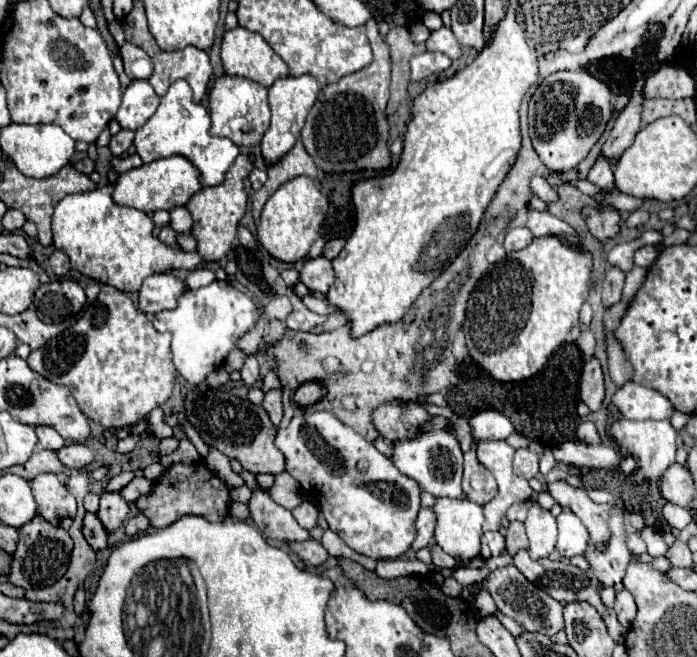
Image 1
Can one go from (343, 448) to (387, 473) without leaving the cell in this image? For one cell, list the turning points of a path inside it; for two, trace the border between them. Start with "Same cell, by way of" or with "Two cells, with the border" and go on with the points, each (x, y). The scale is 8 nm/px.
Same cell, by way of (362, 455), (381, 466)

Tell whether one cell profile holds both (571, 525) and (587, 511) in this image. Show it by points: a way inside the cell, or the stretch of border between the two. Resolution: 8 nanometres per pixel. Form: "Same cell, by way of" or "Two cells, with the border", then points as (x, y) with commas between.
Two cells, with the border (564, 508), (571, 509), (581, 519), (581, 522), (583, 522), (585, 528), (587, 528), (587, 530), (589, 531), (590, 543)

